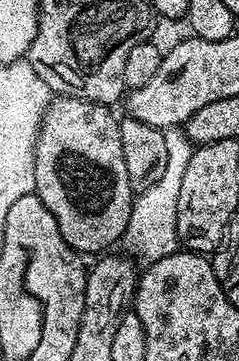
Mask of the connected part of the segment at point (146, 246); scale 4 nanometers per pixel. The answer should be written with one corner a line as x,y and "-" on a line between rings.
180,129
165,130
166,137
166,169
162,178
150,189
139,192
133,198
132,212
126,235
126,243
129,243
144,261
153,263
162,257
172,255
180,246
178,237
178,193
182,193
182,173
186,173
186,165
190,165
190,157
194,150
188,136

